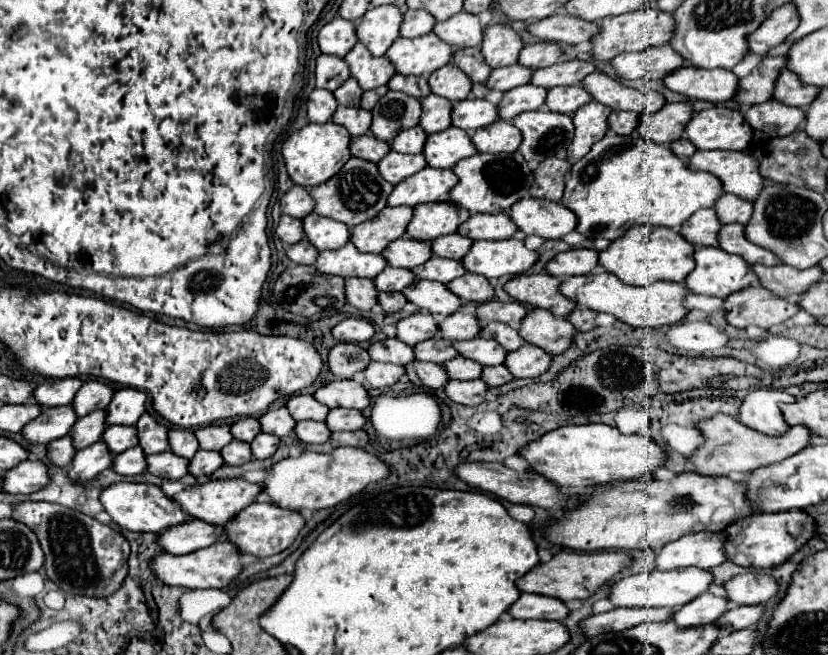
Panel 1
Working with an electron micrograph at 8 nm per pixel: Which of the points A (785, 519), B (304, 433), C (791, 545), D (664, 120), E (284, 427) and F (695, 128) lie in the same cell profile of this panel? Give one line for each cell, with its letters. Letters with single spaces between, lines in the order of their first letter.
A C
B
D
E
F

